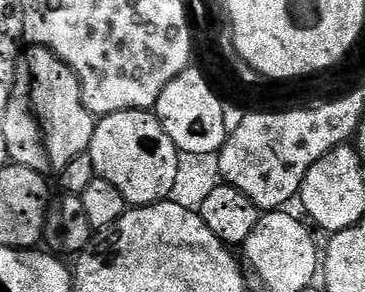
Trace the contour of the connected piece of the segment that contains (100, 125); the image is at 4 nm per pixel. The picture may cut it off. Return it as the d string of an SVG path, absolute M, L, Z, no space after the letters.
M147 110L102 117L93 130L89 149L96 177L113 182L131 206L157 204L172 195L177 182L179 153L169 134L165 134L159 117Z

